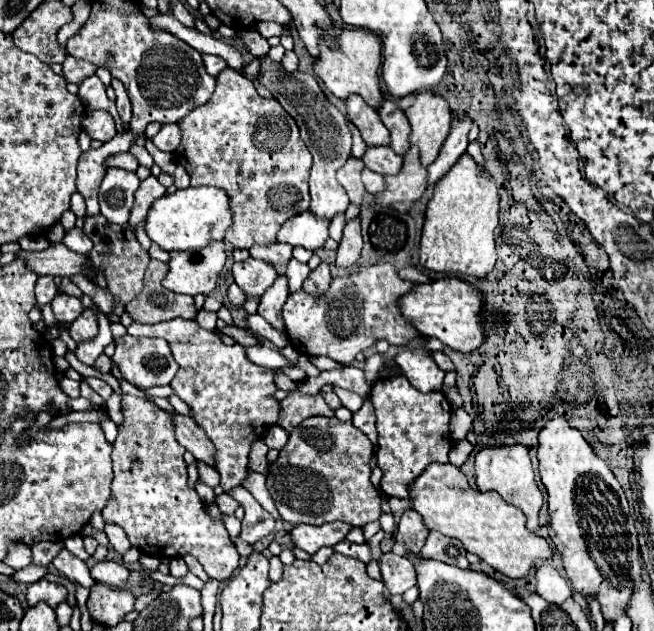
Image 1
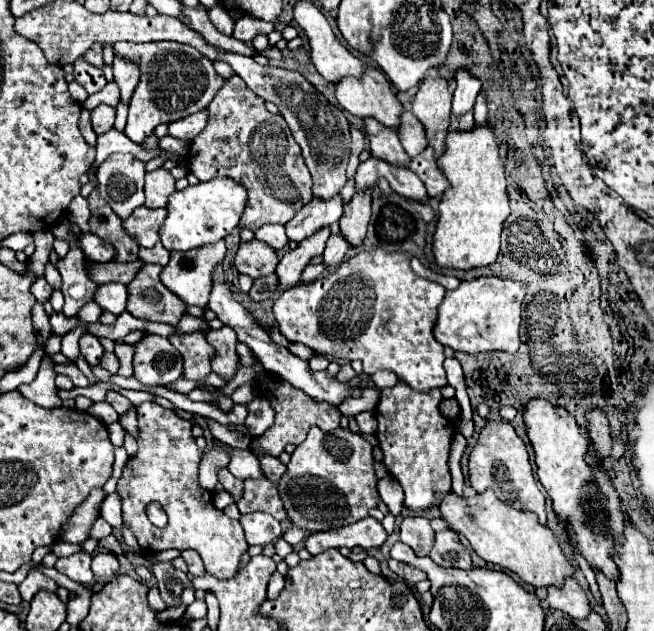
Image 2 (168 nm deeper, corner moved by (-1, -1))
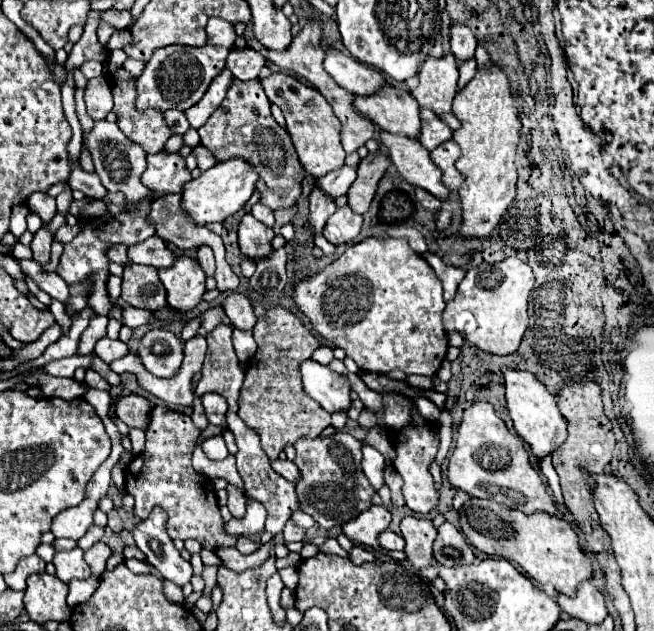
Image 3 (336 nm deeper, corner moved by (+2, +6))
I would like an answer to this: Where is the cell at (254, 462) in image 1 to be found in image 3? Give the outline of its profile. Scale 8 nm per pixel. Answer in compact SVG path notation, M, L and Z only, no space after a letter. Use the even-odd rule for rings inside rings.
M272 460L272 468L280 474L280 476L284 476L286 480L290 480L290 482L296 482L298 480L298 468L296 468L296 464L294 462L290 462L290 460Z

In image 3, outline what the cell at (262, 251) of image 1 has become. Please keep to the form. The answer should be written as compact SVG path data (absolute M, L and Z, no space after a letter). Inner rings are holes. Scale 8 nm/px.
M254 204L252 206L252 216L256 218L256 220L260 220L262 224L266 224L266 226L274 226L274 214L272 214L272 210L270 208L266 208L266 206L262 206L262 204Z

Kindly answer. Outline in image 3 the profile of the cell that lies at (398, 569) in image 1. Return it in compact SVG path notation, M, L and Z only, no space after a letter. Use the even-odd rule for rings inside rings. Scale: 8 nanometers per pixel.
M406 516L400 522L400 531L406 541L405 561L415 571L428 568L432 560L432 542L436 539L436 528L432 526L432 520Z

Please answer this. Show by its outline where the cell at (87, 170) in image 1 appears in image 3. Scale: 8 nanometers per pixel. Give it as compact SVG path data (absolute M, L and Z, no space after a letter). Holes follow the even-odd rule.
M218 16L208 20L206 32L210 34L210 44L204 46L204 52L190 52L190 46L178 46L178 44L154 50L150 62L146 64L142 74L136 78L136 92L138 92L136 110L138 112L144 112L148 108L154 108L158 112L164 112L168 108L186 110L204 96L210 82L224 70L228 48L236 40L234 24Z

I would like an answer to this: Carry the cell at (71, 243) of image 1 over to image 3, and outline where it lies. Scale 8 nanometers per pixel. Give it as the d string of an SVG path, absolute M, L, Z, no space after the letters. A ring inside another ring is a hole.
M114 244L112 248L108 248L108 250L106 250L108 260L110 260L110 262L116 262L116 264L126 266L126 264L128 264L128 260L126 260L126 248L128 248L128 246L124 246L124 244Z

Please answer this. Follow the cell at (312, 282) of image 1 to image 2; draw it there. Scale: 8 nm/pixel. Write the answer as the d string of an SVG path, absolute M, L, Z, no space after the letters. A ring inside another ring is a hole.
M341 233L331 235L327 241L327 247L325 247L325 253L323 253L323 263L327 265L327 269L335 269L343 261L343 257L349 249L351 249L351 245L347 239L343 239Z

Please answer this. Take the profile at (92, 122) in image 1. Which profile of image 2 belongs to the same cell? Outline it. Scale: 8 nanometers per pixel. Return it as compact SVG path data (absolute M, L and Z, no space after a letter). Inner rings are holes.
M97 105L91 111L91 123L93 123L93 131L97 135L107 133L115 123L115 109L111 105Z

